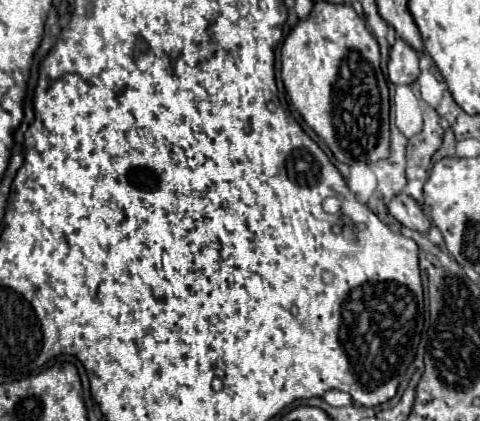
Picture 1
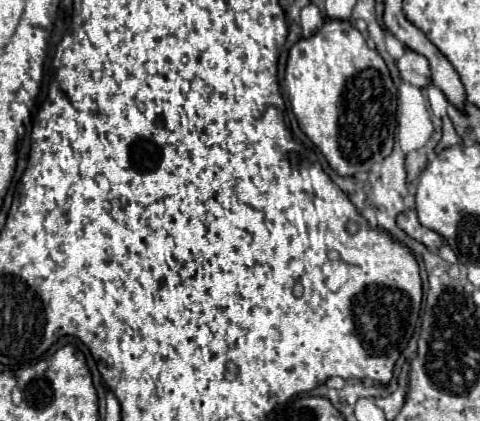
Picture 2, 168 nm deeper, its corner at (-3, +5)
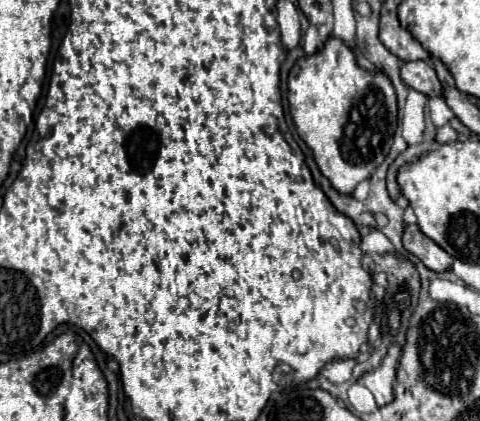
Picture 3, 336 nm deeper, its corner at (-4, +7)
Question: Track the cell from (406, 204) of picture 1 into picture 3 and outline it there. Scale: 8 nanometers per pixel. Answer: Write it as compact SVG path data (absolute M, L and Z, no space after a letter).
M408 224L404 228L402 242L410 254L418 256L434 272L444 272L452 266L454 258L446 250L442 250L438 244L434 244L434 240L424 236L416 224Z

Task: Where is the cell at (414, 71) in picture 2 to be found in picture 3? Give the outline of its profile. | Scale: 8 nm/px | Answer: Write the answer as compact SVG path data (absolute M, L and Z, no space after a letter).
M424 60L404 62L400 68L400 76L406 86L426 94L426 96L442 96L442 86L438 82L438 76L434 68Z

